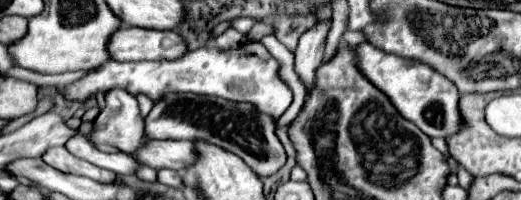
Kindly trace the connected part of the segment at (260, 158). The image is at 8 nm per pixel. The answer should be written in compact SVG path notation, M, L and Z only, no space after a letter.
M167 94L161 102L153 106L151 114L145 118L147 138L211 142L211 126L213 144L223 146L231 154L239 154L241 158L245 158L245 164L257 176L271 176L285 164L285 150L275 136L275 120L267 114L261 114L255 106L249 106L247 102L229 102L223 98L197 94Z

